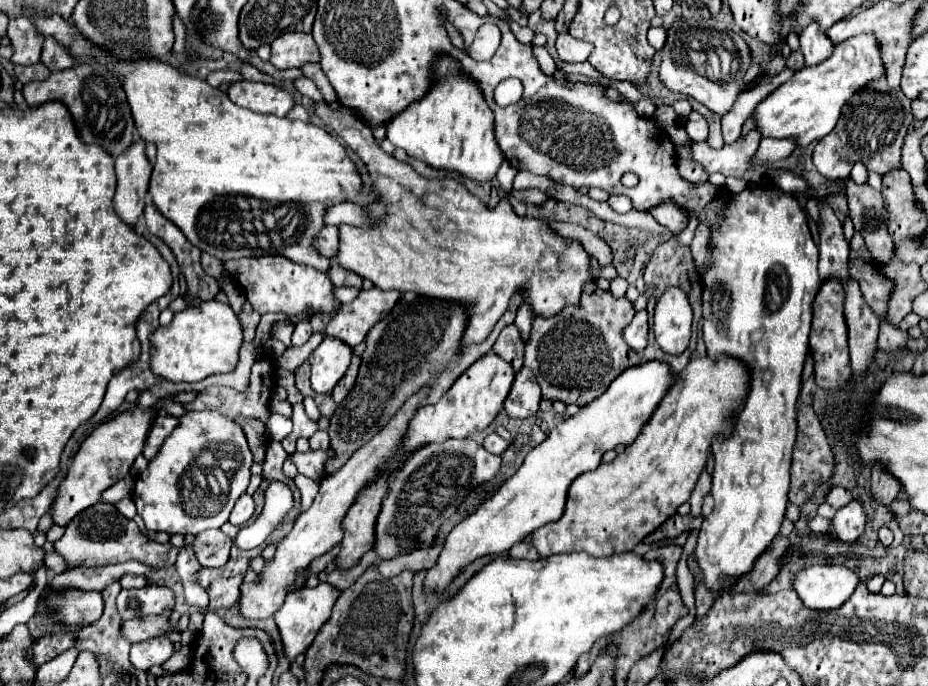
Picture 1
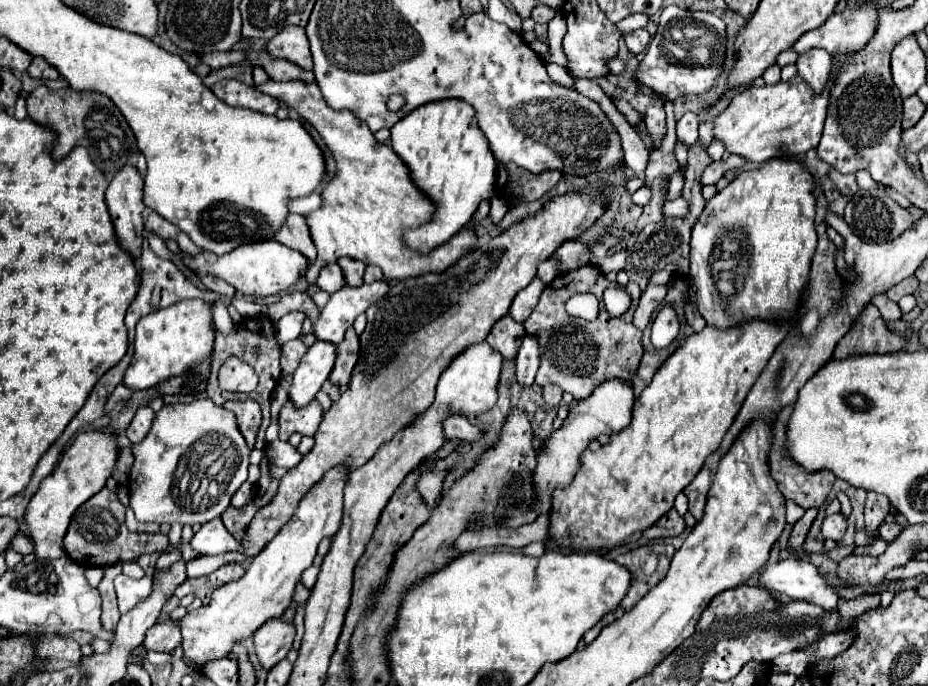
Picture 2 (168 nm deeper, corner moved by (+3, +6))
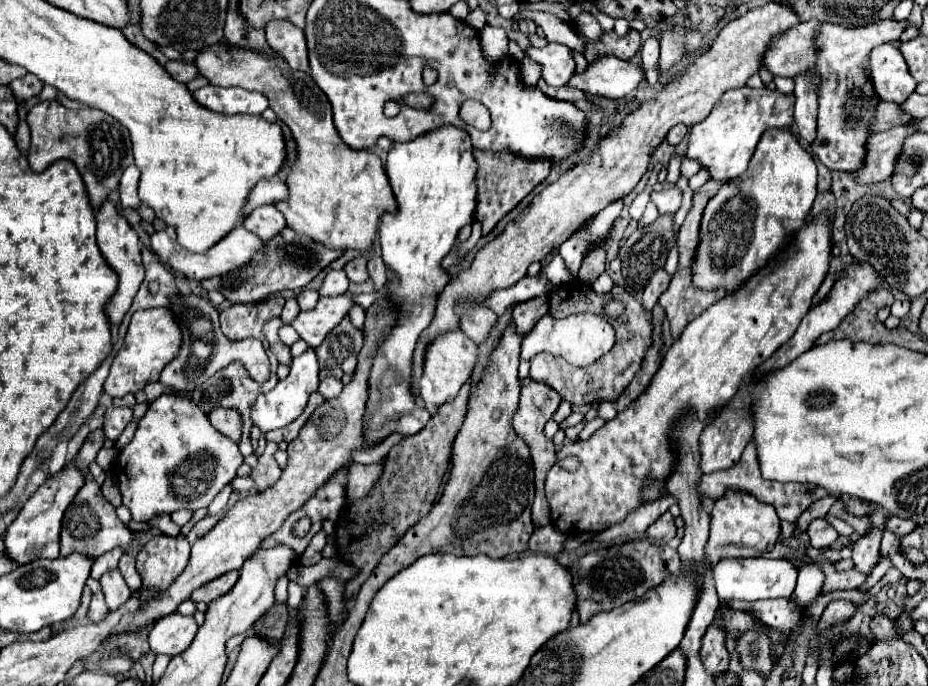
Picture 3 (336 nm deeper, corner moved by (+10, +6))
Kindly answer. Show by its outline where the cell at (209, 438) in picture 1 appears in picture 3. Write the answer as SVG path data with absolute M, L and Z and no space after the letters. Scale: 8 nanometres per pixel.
M160 395L148 405L146 415L138 421L134 439L118 455L114 475L122 503L132 511L134 521L148 521L176 509L206 509L222 487L236 477L242 461L238 445L226 435L218 435L194 401Z

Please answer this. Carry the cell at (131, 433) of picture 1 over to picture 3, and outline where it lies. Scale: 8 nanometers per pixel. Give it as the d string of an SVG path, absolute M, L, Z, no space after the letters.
M74 465L64 467L56 477L50 477L36 493L32 499L26 501L26 505L20 509L18 517L8 525L4 533L4 547L6 547L6 557L26 565L32 563L38 557L58 557L60 553L60 523L64 517L66 507L72 503L72 497L78 493L82 487L82 471L78 471Z

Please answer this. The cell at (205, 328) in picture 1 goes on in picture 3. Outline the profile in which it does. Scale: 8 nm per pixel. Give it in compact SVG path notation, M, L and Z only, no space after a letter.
M158 307L158 309L146 309L136 311L132 315L124 345L116 353L110 375L106 377L104 391L110 397L124 397L128 393L136 393L144 389L148 383L156 383L162 369L174 359L174 353L178 353L178 347L182 343L182 335L178 333L178 325L174 323L170 309Z

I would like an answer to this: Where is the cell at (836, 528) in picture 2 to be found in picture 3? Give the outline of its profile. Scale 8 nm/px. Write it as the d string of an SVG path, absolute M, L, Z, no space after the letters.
M816 519L808 527L808 537L810 537L812 547L826 549L826 547L830 547L830 543L834 543L838 539L838 533L826 519Z

